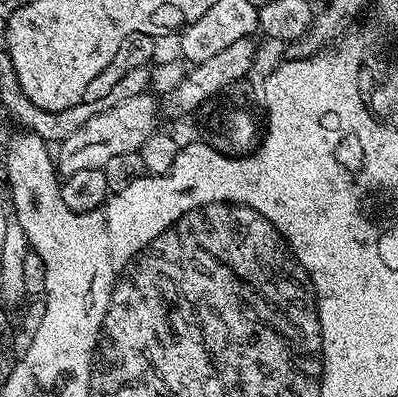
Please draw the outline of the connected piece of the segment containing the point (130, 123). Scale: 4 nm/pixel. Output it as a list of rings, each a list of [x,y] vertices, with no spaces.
[[[149,92],[137,95],[121,102],[115,108],[95,116],[81,128],[70,134],[58,145],[55,165],[58,173],[64,177],[80,170],[103,168],[109,160],[120,154],[138,152],[141,145],[158,129],[156,97]]]

